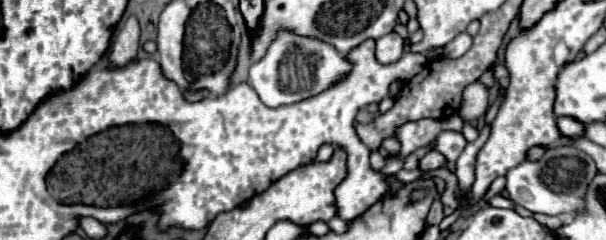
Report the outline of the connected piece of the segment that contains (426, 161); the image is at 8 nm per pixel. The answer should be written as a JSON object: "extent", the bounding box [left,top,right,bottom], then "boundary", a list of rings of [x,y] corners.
{"extent":[420,150,448,170],"boundary":[[[430,150],[422,160],[420,160],[420,170],[436,170],[436,168],[442,168],[446,166],[448,160],[438,152],[438,150]]]}

